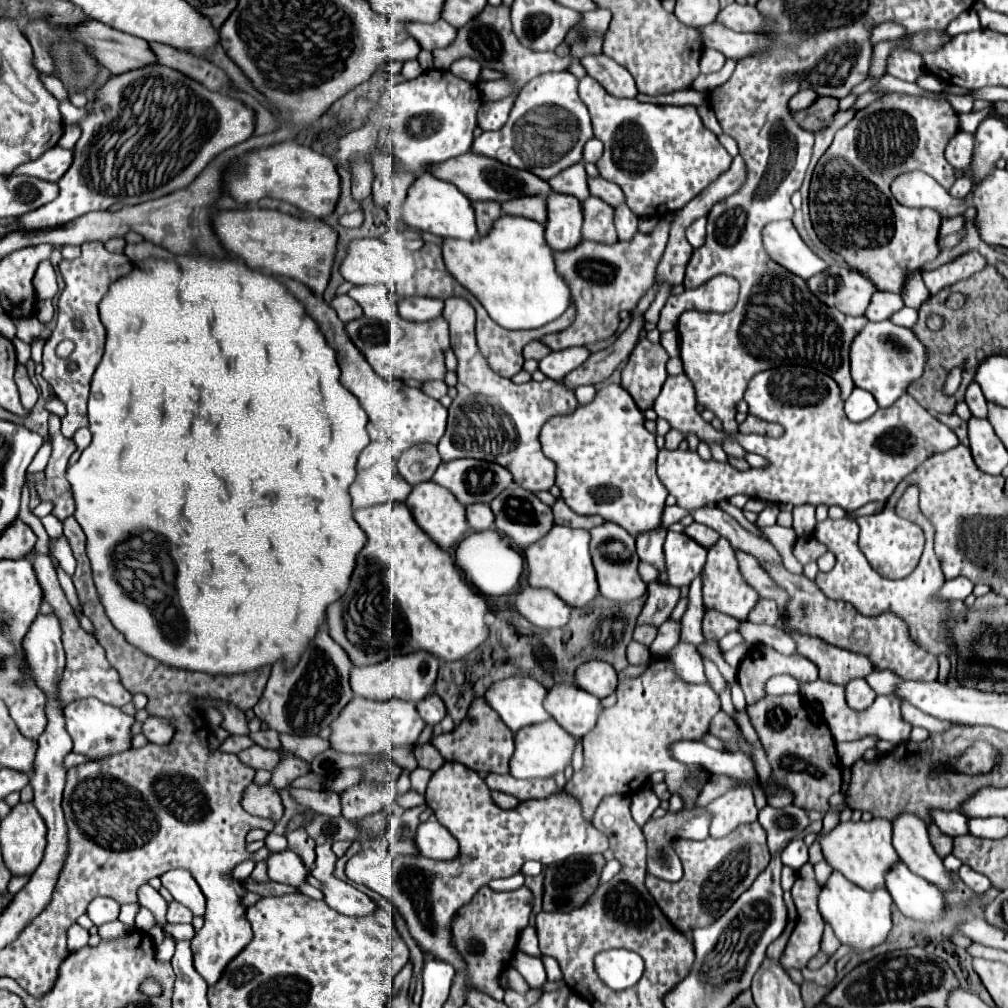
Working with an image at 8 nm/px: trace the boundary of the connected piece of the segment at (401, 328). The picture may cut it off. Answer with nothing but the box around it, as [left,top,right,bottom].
[346,317,450,381]

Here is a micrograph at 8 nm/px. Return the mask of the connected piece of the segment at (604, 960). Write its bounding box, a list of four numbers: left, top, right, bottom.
[594,949,644,991]

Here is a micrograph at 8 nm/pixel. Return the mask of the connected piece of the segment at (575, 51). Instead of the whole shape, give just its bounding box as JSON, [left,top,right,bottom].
[564,9,610,59]

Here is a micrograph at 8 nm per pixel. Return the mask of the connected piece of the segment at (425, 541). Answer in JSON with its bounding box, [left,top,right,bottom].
[326,503,488,665]

